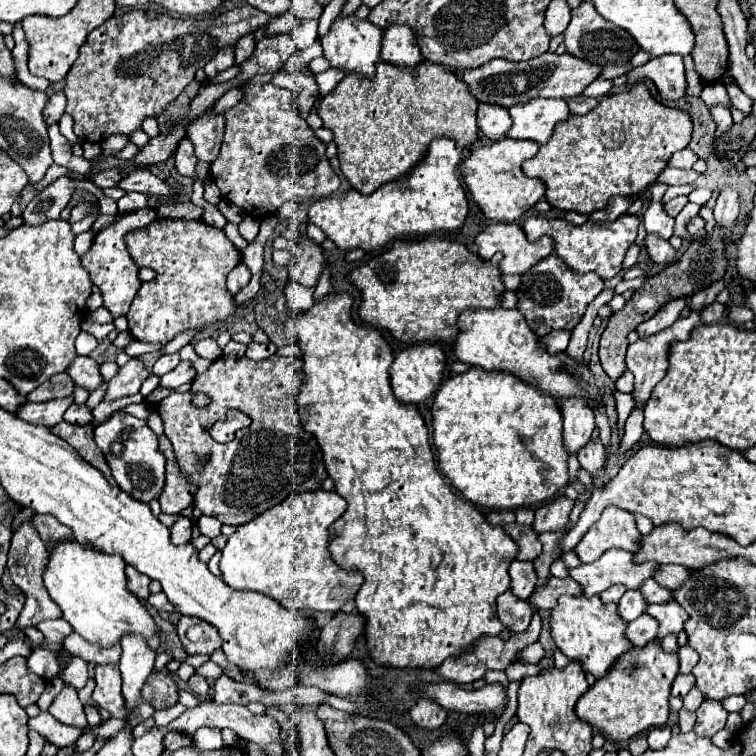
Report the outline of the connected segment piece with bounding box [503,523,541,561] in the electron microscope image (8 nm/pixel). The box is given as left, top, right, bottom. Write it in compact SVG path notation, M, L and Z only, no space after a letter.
M509 523L503 529L519 545L517 559L521 559L521 561L533 561L541 553L541 541L539 541L537 533L533 531L533 527L523 527L519 523Z

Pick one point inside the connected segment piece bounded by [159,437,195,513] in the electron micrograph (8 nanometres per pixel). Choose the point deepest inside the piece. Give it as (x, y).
(177, 495)

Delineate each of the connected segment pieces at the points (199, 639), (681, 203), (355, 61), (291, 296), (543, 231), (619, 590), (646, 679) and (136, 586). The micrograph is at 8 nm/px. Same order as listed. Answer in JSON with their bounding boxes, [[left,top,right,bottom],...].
[[177,617,221,655],[665,195,689,217],[321,15,383,79],[287,281,315,313],[523,215,639,279],[601,585,627,603],[575,641,679,743],[125,565,151,599]]

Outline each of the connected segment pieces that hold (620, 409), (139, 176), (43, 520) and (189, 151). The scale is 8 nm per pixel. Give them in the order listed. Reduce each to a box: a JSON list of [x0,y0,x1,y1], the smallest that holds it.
[[615,393,633,435],[117,169,175,197],[31,515,73,547],[175,137,197,177]]

